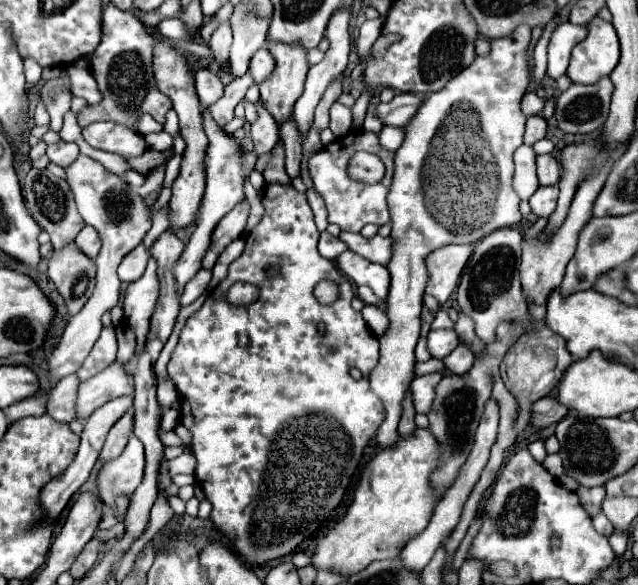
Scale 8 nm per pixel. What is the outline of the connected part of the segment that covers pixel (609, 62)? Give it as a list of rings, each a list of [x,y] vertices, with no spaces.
[[[594,17],[588,23],[588,35],[572,49],[566,75],[572,83],[596,83],[606,77],[620,59],[620,45],[612,23]]]

